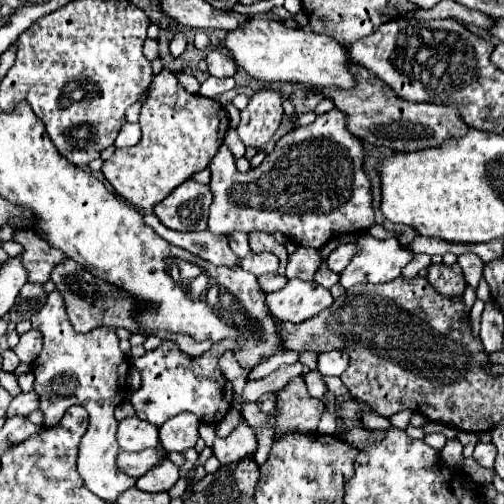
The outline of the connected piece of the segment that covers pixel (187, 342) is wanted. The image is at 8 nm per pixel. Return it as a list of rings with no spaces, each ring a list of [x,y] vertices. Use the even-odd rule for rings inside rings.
[[[155,333],[157,337],[161,339],[171,339],[175,341],[183,353],[187,353],[189,357],[201,357],[205,351],[209,351],[211,343],[209,341],[203,341],[203,343],[197,343],[197,341],[191,341],[191,337],[183,337],[183,335],[173,335],[173,333]]]

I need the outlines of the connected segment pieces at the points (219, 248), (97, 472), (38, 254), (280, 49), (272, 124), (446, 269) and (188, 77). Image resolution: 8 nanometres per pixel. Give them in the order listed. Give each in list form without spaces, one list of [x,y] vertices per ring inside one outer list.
[[[153,213],[143,215],[143,219],[145,219],[145,223],[149,227],[155,229],[155,233],[159,237],[163,237],[165,241],[169,241],[171,245],[183,247],[183,249],[191,251],[193,255],[199,255],[199,257],[211,261],[213,265],[235,265],[237,263],[237,257],[229,249],[227,237],[213,235],[211,231],[199,231],[199,233],[171,231],[165,225],[161,225],[161,221]]]
[[[57,291],[49,293],[47,303],[39,313],[35,313],[35,317],[31,317],[31,323],[43,333],[43,349],[31,363],[31,369],[35,375],[33,387],[35,393],[39,393],[39,409],[45,419],[45,427],[53,427],[73,405],[81,405],[89,411],[89,426],[79,445],[77,469],[89,491],[109,503],[115,503],[123,489],[135,485],[135,479],[123,475],[115,461],[119,453],[116,439],[119,421],[113,417],[113,411],[125,397],[125,379],[129,371],[129,361],[119,349],[115,327],[97,327],[89,333],[77,333],[71,321],[67,321],[63,297],[59,297]]]
[[[15,229],[13,239],[23,245],[21,261],[23,267],[27,269],[27,279],[29,283],[47,283],[51,269],[63,261],[65,253],[47,245],[47,241],[39,239],[31,229]]]
[[[251,17],[251,29],[243,33],[227,33],[225,47],[251,77],[267,83],[303,83],[313,87],[351,89],[357,85],[349,71],[351,57],[347,49],[329,35],[319,35],[303,29],[289,29],[279,19]]]
[[[257,91],[241,111],[241,123],[237,125],[239,139],[245,147],[263,149],[279,129],[281,117],[281,95],[275,91]]]
[[[445,263],[431,265],[427,281],[433,285],[437,293],[451,297],[451,299],[461,299],[467,287],[463,271],[459,269],[457,263],[455,265],[445,265]]]
[[[177,73],[177,77],[179,77],[179,83],[187,91],[191,91],[191,93],[197,93],[199,91],[199,81],[195,79],[195,75],[191,75],[191,73]]]

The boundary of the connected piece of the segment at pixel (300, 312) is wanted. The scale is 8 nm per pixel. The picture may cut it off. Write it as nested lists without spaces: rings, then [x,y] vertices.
[[[289,279],[287,285],[267,295],[267,307],[279,321],[301,323],[333,305],[333,297],[319,283]]]

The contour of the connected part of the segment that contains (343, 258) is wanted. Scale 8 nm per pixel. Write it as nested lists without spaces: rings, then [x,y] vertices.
[[[353,243],[339,245],[339,247],[331,253],[331,257],[327,259],[327,267],[329,267],[331,271],[335,271],[335,273],[341,273],[341,269],[347,265],[347,261],[353,257],[353,253],[355,253],[355,245],[353,245]]]

